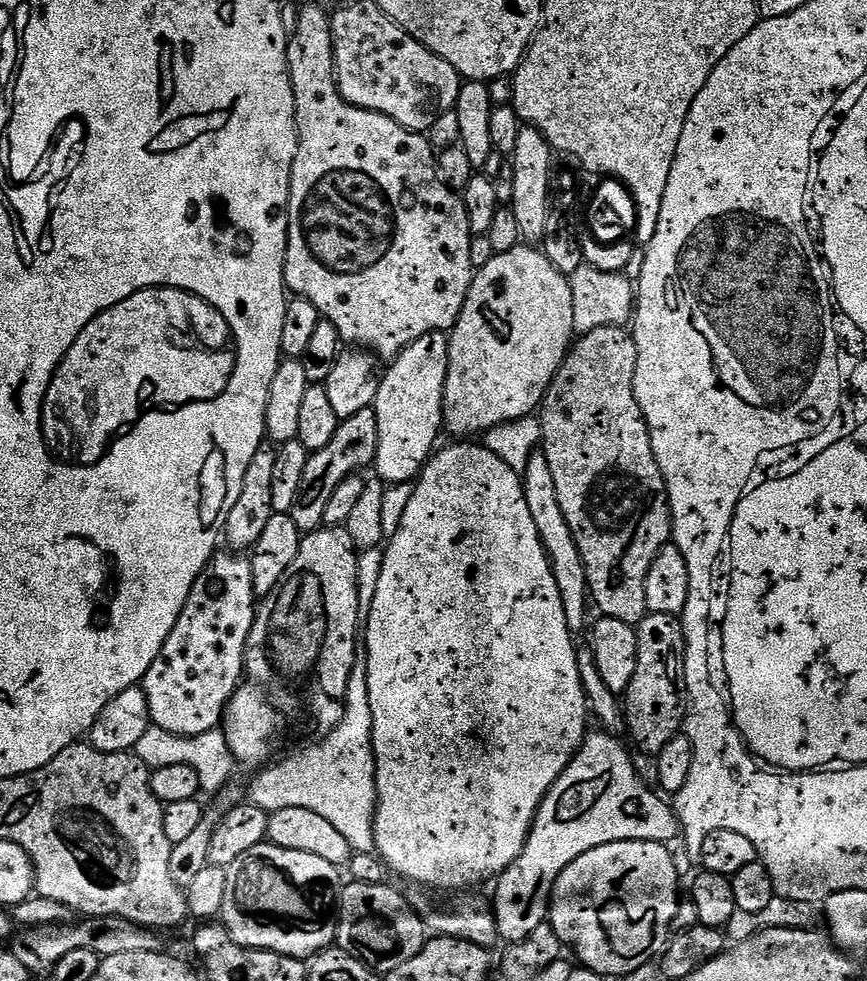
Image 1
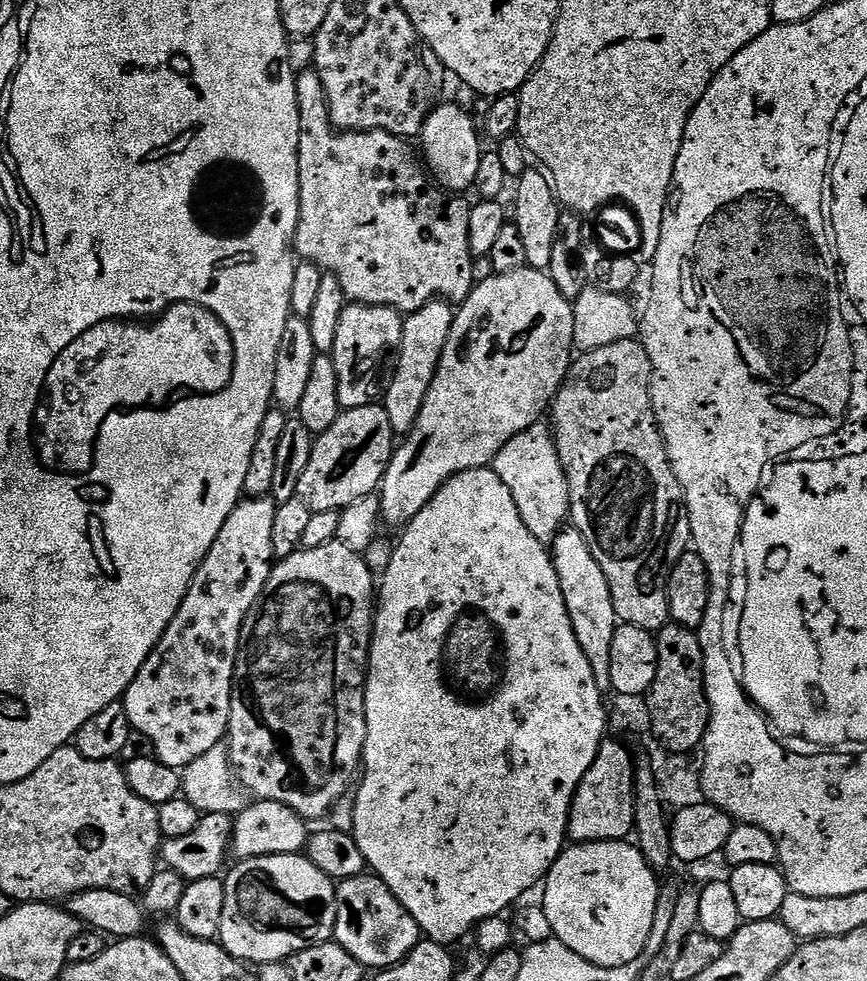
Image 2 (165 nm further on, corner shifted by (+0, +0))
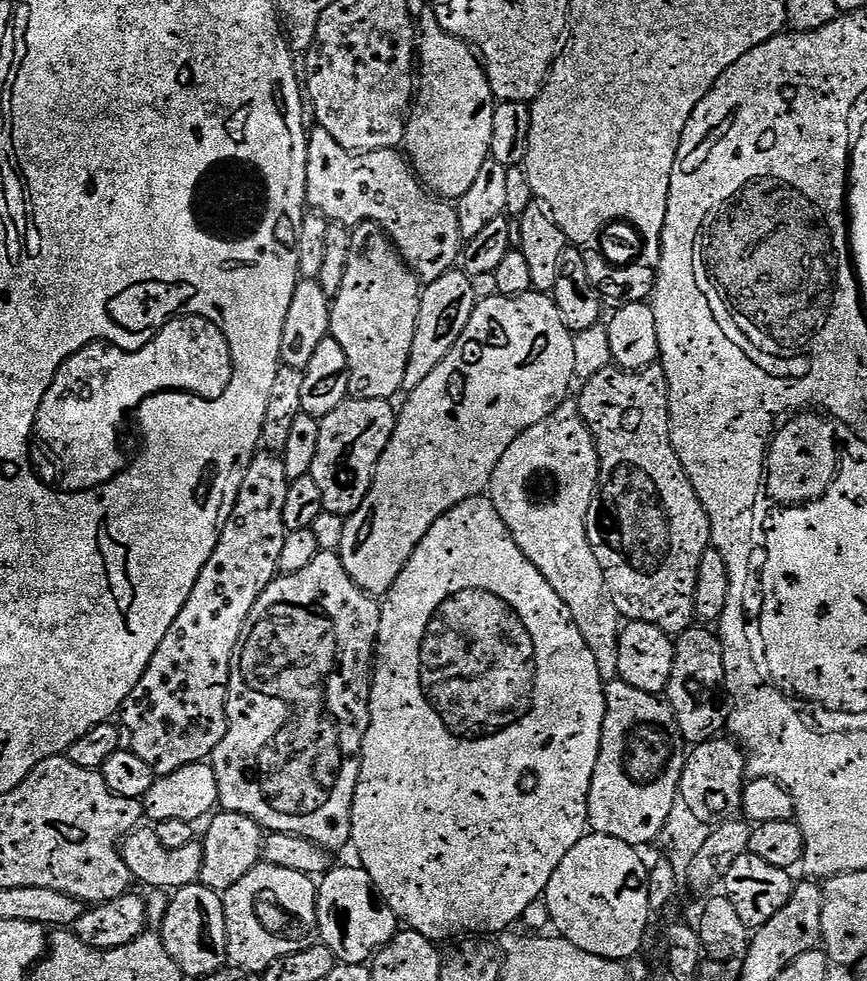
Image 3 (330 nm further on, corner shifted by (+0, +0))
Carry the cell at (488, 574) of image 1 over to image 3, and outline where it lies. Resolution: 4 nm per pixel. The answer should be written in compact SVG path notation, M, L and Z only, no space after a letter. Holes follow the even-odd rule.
M484 494L471 496L466 502L454 506L446 514L442 514L442 518L438 518L438 522L434 522L434 526L430 526L426 538L422 538L422 542L414 550L410 562L406 562L402 574L398 574L394 586L382 600L380 629L378 630L376 651L374 653L374 679L372 693L370 694L370 722L366 730L364 751L360 762L360 781L356 787L354 806L352 807L351 847L353 849L356 847L356 852L360 855L359 863L370 874L372 887L376 889L379 899L387 904L388 909L396 915L397 921L401 925L407 926L411 931L422 934L426 939L433 942L441 942L440 940L446 939L447 936L460 938L465 934L472 938L484 938L489 934L504 934L508 932L513 927L512 923L515 920L517 923L523 917L526 906L530 906L530 902L543 897L554 870L558 870L558 862L562 862L562 858L566 858L566 854L570 854L570 850L574 850L574 846L586 835L590 828L588 823L588 799L590 798L590 786L594 778L594 770L598 766L598 756L602 746L602 726L604 725L606 706L608 705L604 697L605 691L606 684L600 678L598 662L594 658L594 654L590 650L582 630L576 625L576 619L573 618L572 611L566 606L566 602L562 602L562 598L556 593L554 586L550 586L550 582L546 582L546 578L537 570L534 562L530 562L530 558L526 558L526 554L522 554L518 542L514 542L506 522L502 522L502 514L498 514L492 499Z

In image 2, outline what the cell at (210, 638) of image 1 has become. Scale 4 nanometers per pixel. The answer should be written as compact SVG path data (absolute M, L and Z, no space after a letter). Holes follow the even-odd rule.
M268 496L241 499L240 503L237 504L236 508L230 514L230 518L226 518L222 530L218 530L218 538L214 538L214 546L210 546L210 550L206 554L202 566L198 566L198 570L192 579L190 590L178 610L178 614L174 614L170 626L162 634L162 638L157 642L154 651L146 658L142 670L138 670L134 682L130 682L130 686L123 694L122 703L128 715L128 721L132 723L133 729L139 735L141 732L152 743L153 749L151 748L151 751L154 753L156 759L161 760L166 766L183 770L188 767L190 762L194 762L194 758L202 758L202 754L206 754L206 750L210 750L214 745L221 743L225 739L228 731L228 722L232 718L232 686L238 675L236 655L239 657L242 652L240 638L245 631L246 621L249 619L250 613L259 605L264 595L264 587L274 567L274 542L271 541L270 537L274 530L274 514L277 507L276 501Z

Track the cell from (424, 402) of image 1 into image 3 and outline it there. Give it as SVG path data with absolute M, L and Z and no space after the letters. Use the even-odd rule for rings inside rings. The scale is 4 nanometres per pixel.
M453 270L442 274L442 278L427 281L420 298L418 326L414 334L414 346L410 348L410 362L406 366L404 388L411 390L418 386L433 372L434 366L450 354L450 350L462 338L466 326L470 322L470 314L474 314L477 306L472 277L463 270Z

